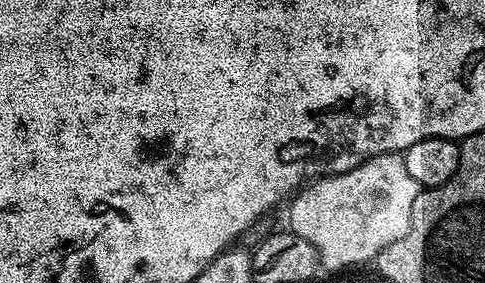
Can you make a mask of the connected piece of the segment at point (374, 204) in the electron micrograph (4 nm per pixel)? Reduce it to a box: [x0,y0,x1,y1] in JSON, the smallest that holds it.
[288,154,421,267]

